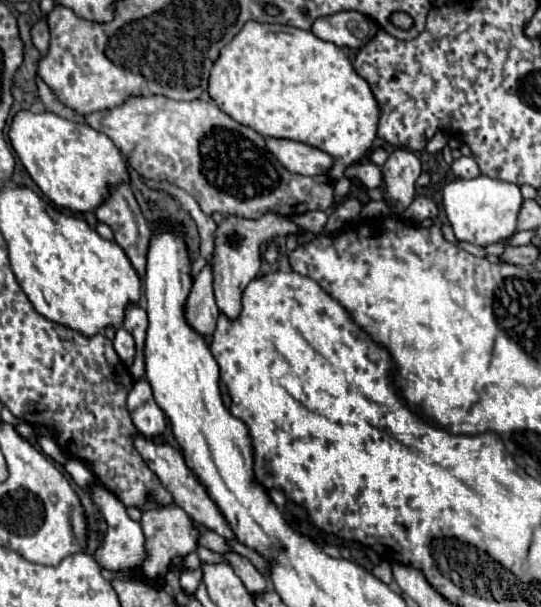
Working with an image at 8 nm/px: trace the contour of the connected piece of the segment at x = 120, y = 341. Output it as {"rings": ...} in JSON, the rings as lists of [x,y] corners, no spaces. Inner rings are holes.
{"rings":[[[123,327],[117,329],[117,335],[113,339],[113,345],[115,345],[115,351],[119,355],[119,359],[131,367],[133,365],[133,359],[135,359],[135,339],[133,335],[129,335],[129,331],[125,331]]]}

